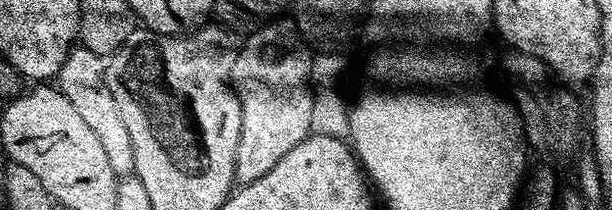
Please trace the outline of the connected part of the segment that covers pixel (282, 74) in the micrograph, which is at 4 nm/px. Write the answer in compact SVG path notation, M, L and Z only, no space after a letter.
M269 22L258 32L253 32L245 40L245 45L240 45L237 61L233 67L233 79L231 81L239 102L241 103L241 133L239 134L239 146L235 154L235 180L238 185L244 186L255 182L259 178L263 178L263 174L267 174L267 170L271 170L279 162L279 158L283 158L283 154L287 154L291 150L295 150L295 146L299 146L299 142L306 140L311 135L311 110L313 109L313 92L311 91L311 52L305 49L305 44L300 40L298 29L293 28L289 24L273 24L277 22Z

